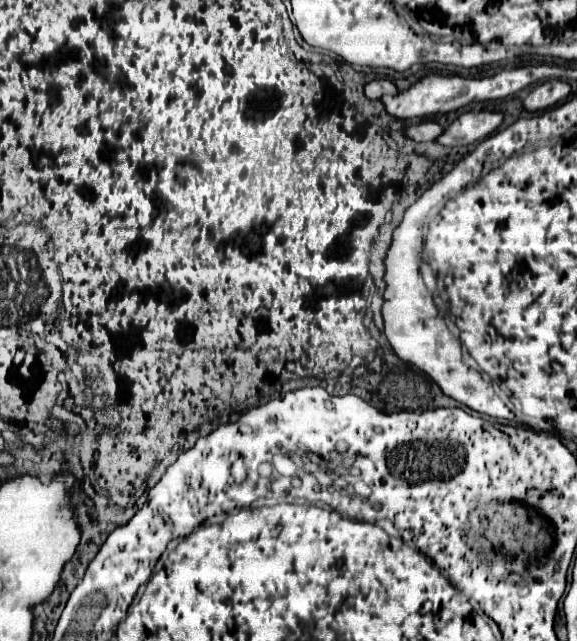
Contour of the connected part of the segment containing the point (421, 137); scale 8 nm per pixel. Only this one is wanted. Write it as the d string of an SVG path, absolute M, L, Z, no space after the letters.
M419 122L419 124L411 124L411 126L405 126L403 134L411 140L417 140L417 142L433 142L439 134L443 132L443 128L435 122Z

